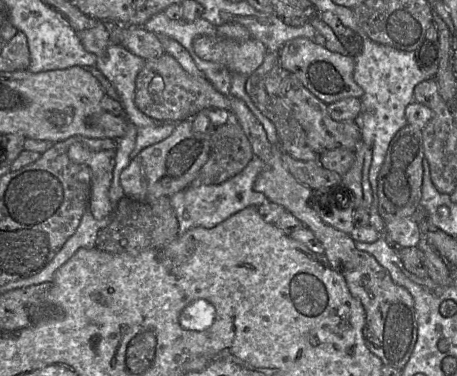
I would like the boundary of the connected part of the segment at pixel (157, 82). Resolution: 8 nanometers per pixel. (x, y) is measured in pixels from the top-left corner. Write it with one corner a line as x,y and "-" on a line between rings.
170,54
146,61
136,78
136,107
145,115
166,123
179,123
192,119
200,111
207,108
230,110
228,96
218,92
203,77
195,77
187,73

